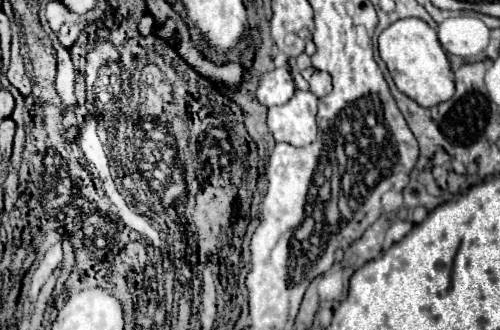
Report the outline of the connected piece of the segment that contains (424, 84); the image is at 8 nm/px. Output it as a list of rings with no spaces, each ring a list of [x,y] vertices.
[[[400,19],[382,31],[378,39],[380,57],[386,63],[396,87],[416,101],[420,107],[436,107],[454,95],[454,79],[450,77],[450,61],[442,49],[436,31],[420,19]]]

